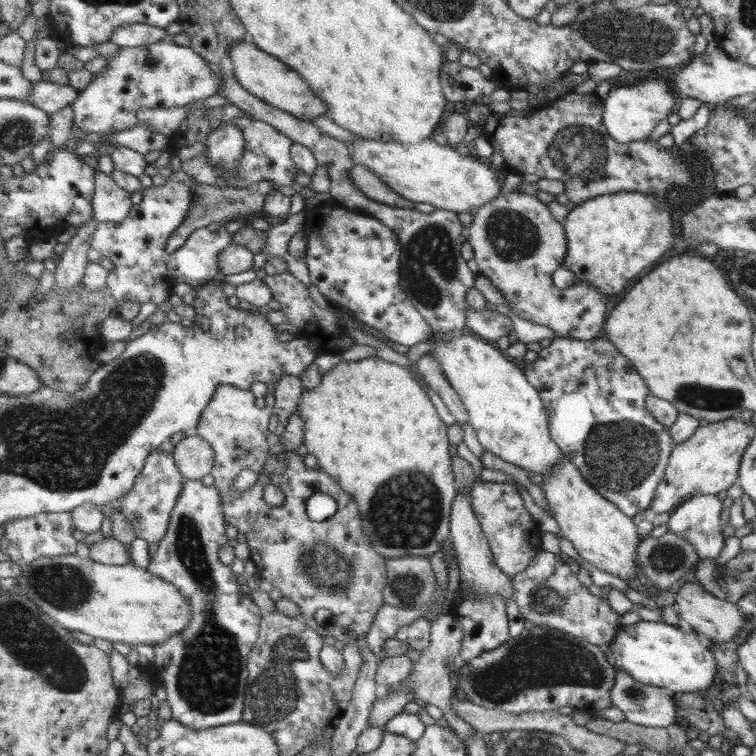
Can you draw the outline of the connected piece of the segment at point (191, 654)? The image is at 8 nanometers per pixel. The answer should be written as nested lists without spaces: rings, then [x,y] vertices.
[[[188,479],[172,514],[169,532],[147,568],[178,586],[192,606],[190,625],[166,643],[154,646],[155,661],[144,667],[143,674],[166,689],[173,719],[193,730],[245,721],[249,662],[260,640],[265,615],[245,593],[248,576],[236,574],[231,565],[220,560],[222,546],[233,543],[222,500],[216,486]]]

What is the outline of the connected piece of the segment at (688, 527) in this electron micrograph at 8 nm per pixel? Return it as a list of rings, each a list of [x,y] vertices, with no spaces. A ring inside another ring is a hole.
[[[716,494],[689,497],[668,519],[668,532],[684,538],[696,550],[700,560],[714,560],[724,548],[720,531],[722,502]]]

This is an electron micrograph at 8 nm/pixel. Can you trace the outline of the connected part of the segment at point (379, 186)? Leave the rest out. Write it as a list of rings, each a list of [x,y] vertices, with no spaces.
[[[364,164],[356,165],[350,178],[371,200],[399,208],[417,209],[418,203],[407,200],[402,194],[392,190],[376,172],[372,172],[372,168]]]

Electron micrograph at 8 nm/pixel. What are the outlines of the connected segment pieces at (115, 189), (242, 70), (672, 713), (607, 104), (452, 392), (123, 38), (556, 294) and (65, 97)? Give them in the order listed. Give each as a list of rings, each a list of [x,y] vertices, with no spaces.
[[[98,169],[95,194],[95,218],[98,222],[121,222],[135,208],[132,193],[107,172]]]
[[[250,38],[234,44],[232,51],[230,51],[230,59],[242,86],[268,102],[268,104],[273,104],[298,118],[310,122],[323,114],[328,115],[328,111],[330,111],[328,104],[312,90],[312,86],[302,74],[282,62],[282,59],[279,59],[276,55],[262,50],[262,47],[258,47]]]
[[[622,670],[616,674],[611,701],[624,713],[627,722],[639,726],[666,727],[679,721],[673,698],[657,687],[636,683]]]
[[[644,80],[642,84],[636,86],[622,86],[610,91],[608,97],[604,99],[602,122],[606,125],[606,132],[620,143],[648,139],[660,120],[675,119],[678,105],[679,99],[672,86],[668,86],[666,81]]]
[[[428,353],[420,360],[419,371],[424,374],[426,380],[437,394],[441,396],[443,402],[447,405],[457,422],[464,426],[470,423],[470,412],[468,412],[466,403],[456,391],[456,388],[450,384],[450,380],[444,374],[442,364],[434,354]]]
[[[146,23],[120,25],[112,37],[112,41],[122,47],[148,46],[167,39],[165,28]]]
[[[514,190],[506,192],[494,201],[475,211],[474,220],[467,232],[479,266],[479,274],[487,277],[508,302],[508,308],[532,324],[550,328],[557,338],[574,338],[593,340],[600,336],[606,316],[606,296],[598,294],[596,288],[576,283],[565,289],[556,287],[552,275],[564,265],[566,257],[566,238],[564,226],[549,212],[547,204],[542,203],[536,195]]]
[[[42,80],[34,83],[34,93],[30,93],[28,102],[42,107],[49,114],[64,110],[66,106],[73,106],[80,97],[80,91],[70,83],[67,85]]]

